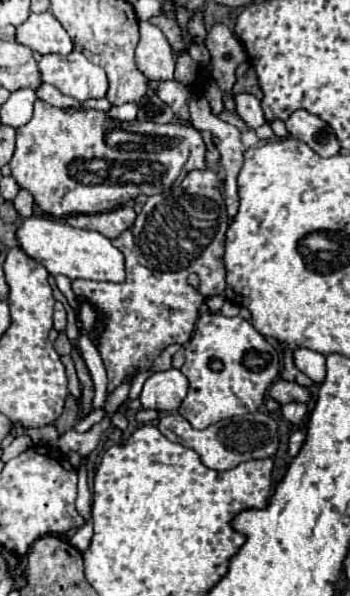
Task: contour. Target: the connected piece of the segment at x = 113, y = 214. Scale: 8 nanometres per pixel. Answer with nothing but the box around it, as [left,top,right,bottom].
[67,206,135,238]

